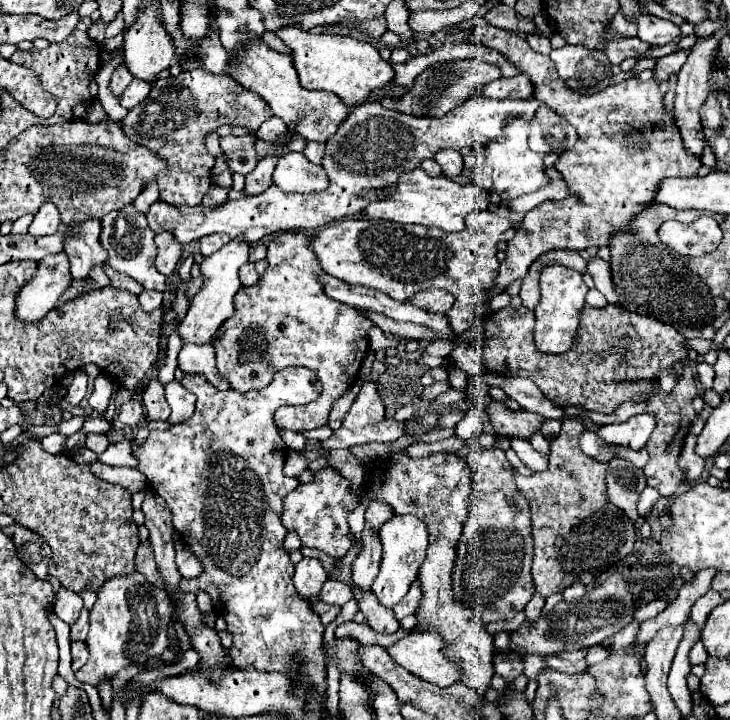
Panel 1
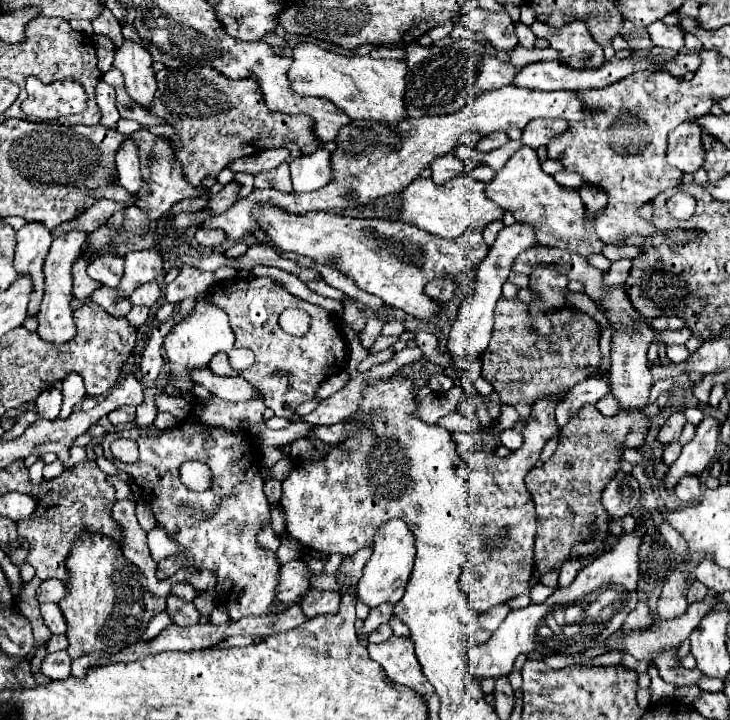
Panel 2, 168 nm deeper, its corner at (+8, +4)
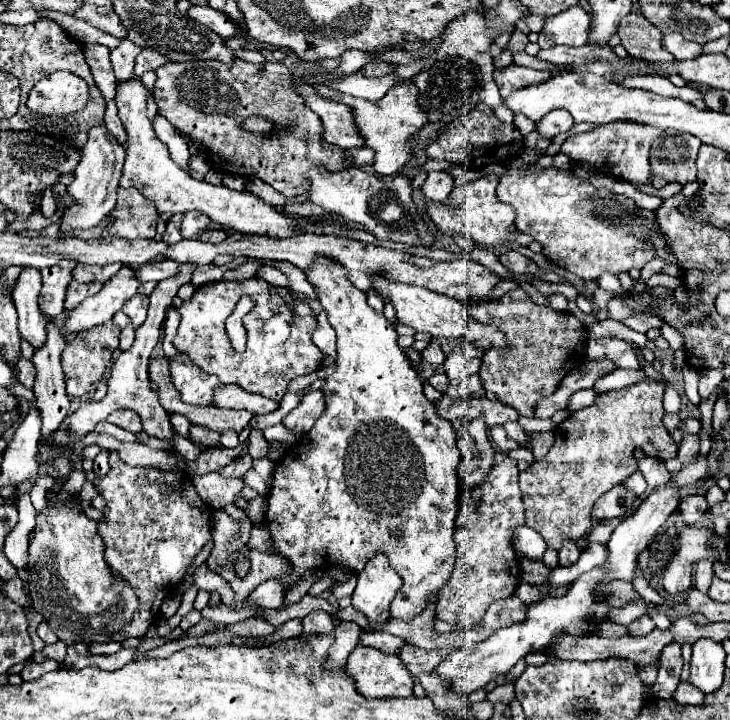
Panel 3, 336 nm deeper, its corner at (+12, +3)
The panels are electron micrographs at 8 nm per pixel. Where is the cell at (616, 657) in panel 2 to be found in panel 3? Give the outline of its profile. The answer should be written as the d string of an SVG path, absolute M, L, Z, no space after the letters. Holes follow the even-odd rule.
M645 666L638 667L637 673L646 685L654 684L658 674L658 667L656 666Z

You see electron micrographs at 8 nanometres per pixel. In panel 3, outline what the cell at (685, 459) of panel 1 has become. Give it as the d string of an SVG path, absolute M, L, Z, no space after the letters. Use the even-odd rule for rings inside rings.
M686 496L686 498L682 498L682 502L678 506L680 514L684 516L684 522L690 526L702 518L706 508L708 508L708 504L706 504L704 496Z

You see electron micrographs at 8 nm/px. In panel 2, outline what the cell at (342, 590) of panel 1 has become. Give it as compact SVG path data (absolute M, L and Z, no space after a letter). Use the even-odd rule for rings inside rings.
M312 589L306 597L306 601L302 601L302 611L304 615L318 617L318 615L330 615L336 613L340 607L340 595L338 593L324 593L324 591L316 591Z

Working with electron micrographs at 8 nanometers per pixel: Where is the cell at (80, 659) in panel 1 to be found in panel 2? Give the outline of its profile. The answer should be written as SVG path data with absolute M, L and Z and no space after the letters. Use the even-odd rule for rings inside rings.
M58 651L58 653L48 653L42 659L40 671L50 677L50 679L64 679L70 675L70 657L66 655L66 651Z

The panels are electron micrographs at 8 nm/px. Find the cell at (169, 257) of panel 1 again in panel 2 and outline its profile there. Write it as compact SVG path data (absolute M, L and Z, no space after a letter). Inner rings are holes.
M154 249L146 251L134 251L124 257L124 279L120 279L120 285L116 287L118 291L118 301L128 299L130 293L136 289L136 285L154 281L160 271L162 271L162 257Z

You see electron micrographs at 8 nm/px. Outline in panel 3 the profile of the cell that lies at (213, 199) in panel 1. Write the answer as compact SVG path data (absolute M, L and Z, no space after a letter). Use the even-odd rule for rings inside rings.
M174 214L174 216L168 220L166 232L162 234L162 240L164 240L164 242L176 244L176 242L182 238L182 234L180 234L180 230L178 230L178 226L182 224L182 220L184 220L184 214Z

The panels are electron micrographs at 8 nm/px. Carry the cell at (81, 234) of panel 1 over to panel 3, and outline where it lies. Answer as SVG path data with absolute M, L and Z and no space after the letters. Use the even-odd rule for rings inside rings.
M72 280L72 282L68 284L64 308L66 308L66 310L74 310L82 300L86 300L88 296L94 296L100 288L102 288L102 284L82 284L82 282L78 282L78 280Z

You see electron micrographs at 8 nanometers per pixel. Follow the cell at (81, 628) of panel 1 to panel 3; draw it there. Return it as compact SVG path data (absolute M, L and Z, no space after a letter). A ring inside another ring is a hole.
M64 642L48 644L48 646L44 646L40 652L34 652L34 660L36 660L36 662L44 662L44 660L52 658L52 660L58 660L58 662L62 664L62 662L64 662L64 656L66 656L66 644L64 644Z

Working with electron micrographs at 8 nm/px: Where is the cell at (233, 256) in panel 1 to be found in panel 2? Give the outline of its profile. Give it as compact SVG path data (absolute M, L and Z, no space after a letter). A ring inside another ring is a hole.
M200 295L198 297L198 305L196 311L186 317L182 323L178 323L164 339L164 349L170 361L170 381L168 385L176 387L188 401L194 401L196 395L192 393L194 389L194 381L190 377L190 373L194 369L206 369L210 359L220 353L220 351L230 351L234 347L234 333L228 325L228 315L210 303L210 297Z

